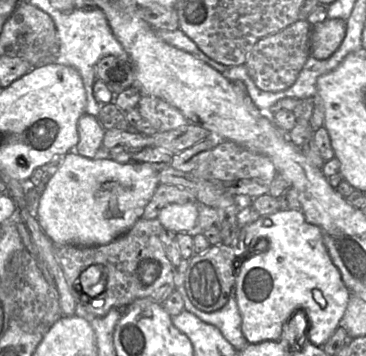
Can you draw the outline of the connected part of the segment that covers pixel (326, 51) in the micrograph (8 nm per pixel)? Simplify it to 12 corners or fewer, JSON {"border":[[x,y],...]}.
{"border":[[346,20],[312,26],[311,56],[328,59],[341,45]]}

